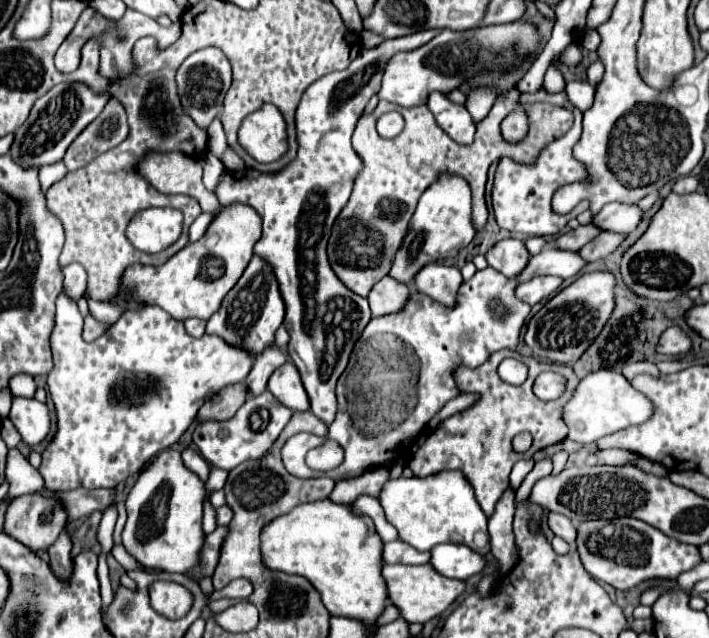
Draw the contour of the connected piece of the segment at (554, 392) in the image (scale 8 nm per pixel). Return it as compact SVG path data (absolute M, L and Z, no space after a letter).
M555 372L539 374L535 384L533 384L533 392L541 400L555 400L563 394L563 390L565 390L565 378L555 374Z

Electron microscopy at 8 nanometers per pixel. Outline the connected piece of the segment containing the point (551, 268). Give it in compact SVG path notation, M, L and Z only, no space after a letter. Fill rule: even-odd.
M549 240L545 244L545 250L541 250L541 254L535 254L529 258L529 266L525 266L525 272L521 272L521 278L515 278L515 282L521 284L533 276L571 278L571 276L577 276L577 272L583 266L585 266L585 260L577 252L559 250Z

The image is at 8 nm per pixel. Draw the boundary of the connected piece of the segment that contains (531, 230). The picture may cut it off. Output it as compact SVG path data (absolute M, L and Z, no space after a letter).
M539 88L535 94L531 94L531 98L535 98L535 102L551 102L563 108L569 108L573 111L574 122L571 130L567 134L563 134L561 138L555 138L553 142L549 142L541 154L537 156L537 160L533 164L517 164L511 158L501 158L497 172L495 172L495 184L493 184L493 210L495 210L495 218L497 224L513 234L521 234L521 236L557 236L559 232L563 232L563 228L567 226L567 222L571 218L575 218L577 214L581 214L583 210L589 208L589 202L579 202L569 214L557 214L551 208L551 198L557 192L557 188L577 182L585 176L585 168L573 160L573 146L578 142L582 133L583 113L575 108L569 100L565 90L551 94L545 88Z

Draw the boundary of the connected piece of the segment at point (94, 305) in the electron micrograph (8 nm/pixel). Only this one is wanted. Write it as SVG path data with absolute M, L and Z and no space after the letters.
M86 298L89 312L96 320L113 325L125 311L120 306L116 306L107 302L94 301Z

